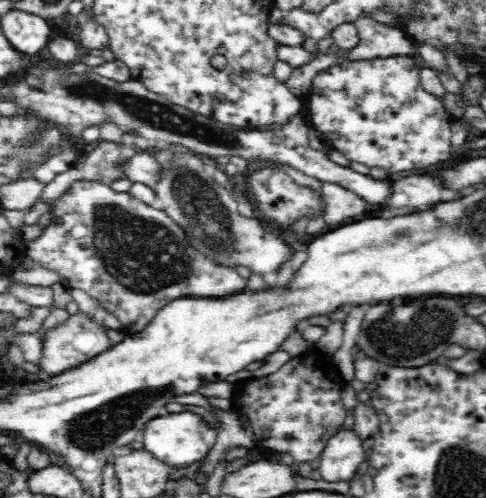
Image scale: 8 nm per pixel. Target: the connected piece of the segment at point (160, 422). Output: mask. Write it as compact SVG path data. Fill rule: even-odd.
M196 412L166 413L166 416L148 420L139 439L146 447L144 450L150 452L155 459L162 461L166 467L178 468L184 464L198 462L210 453L216 441L216 429Z

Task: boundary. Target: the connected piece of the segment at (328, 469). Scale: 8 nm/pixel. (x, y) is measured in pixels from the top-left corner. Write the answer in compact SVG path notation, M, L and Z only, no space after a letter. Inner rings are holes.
M340 426L338 432L334 432L328 437L324 451L318 458L318 470L321 478L327 482L349 482L352 478L358 476L357 469L360 467L365 456L363 441L357 432L345 430Z

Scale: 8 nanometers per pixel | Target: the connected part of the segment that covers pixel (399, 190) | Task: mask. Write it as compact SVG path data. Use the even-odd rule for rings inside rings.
M410 175L398 181L393 181L393 191L387 200L388 207L395 209L402 206L414 209L424 208L426 204L441 201L441 191L444 186L430 175Z

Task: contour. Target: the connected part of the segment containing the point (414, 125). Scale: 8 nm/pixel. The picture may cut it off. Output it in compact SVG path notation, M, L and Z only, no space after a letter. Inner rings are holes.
M410 55L374 56L364 60L344 60L339 65L332 65L318 72L318 74L312 78L312 92L310 92L310 96L308 96L308 122L314 122L312 128L316 128L318 132L324 132L324 134L326 134L326 140L330 140L330 144L334 146L336 151L340 151L354 165L365 170L379 167L385 169L388 174L391 174L416 168L429 169L437 164L450 162L455 158L455 153L451 150L450 143L450 138L452 138L450 125L454 119L450 117L446 108L444 108L442 98L436 97L424 90L420 80L420 71L421 67L416 64L414 57Z

